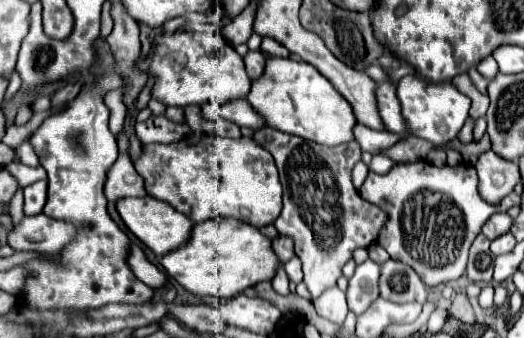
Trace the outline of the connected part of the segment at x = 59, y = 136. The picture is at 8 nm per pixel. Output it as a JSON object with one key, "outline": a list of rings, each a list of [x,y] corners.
{"outline":[[[103,73],[97,80],[97,86],[91,88],[85,94],[79,94],[65,112],[47,118],[37,132],[31,138],[31,144],[41,160],[41,166],[47,170],[47,204],[43,212],[47,216],[53,216],[57,220],[71,220],[83,226],[83,230],[77,234],[77,238],[67,244],[59,254],[53,254],[53,258],[59,258],[63,266],[57,266],[49,260],[35,260],[25,264],[25,268],[31,272],[31,276],[25,282],[23,294],[19,296],[25,306],[39,308],[39,310],[49,310],[49,308],[99,308],[111,302],[129,302],[129,304],[143,304],[149,302],[153,296],[153,290],[145,286],[127,266],[125,258],[129,252],[129,238],[119,230],[119,226],[111,220],[107,212],[107,198],[103,192],[105,186],[105,172],[113,162],[117,160],[117,142],[115,136],[109,130],[109,110],[103,104],[101,94],[111,88],[120,88],[123,81],[115,73]]]}

